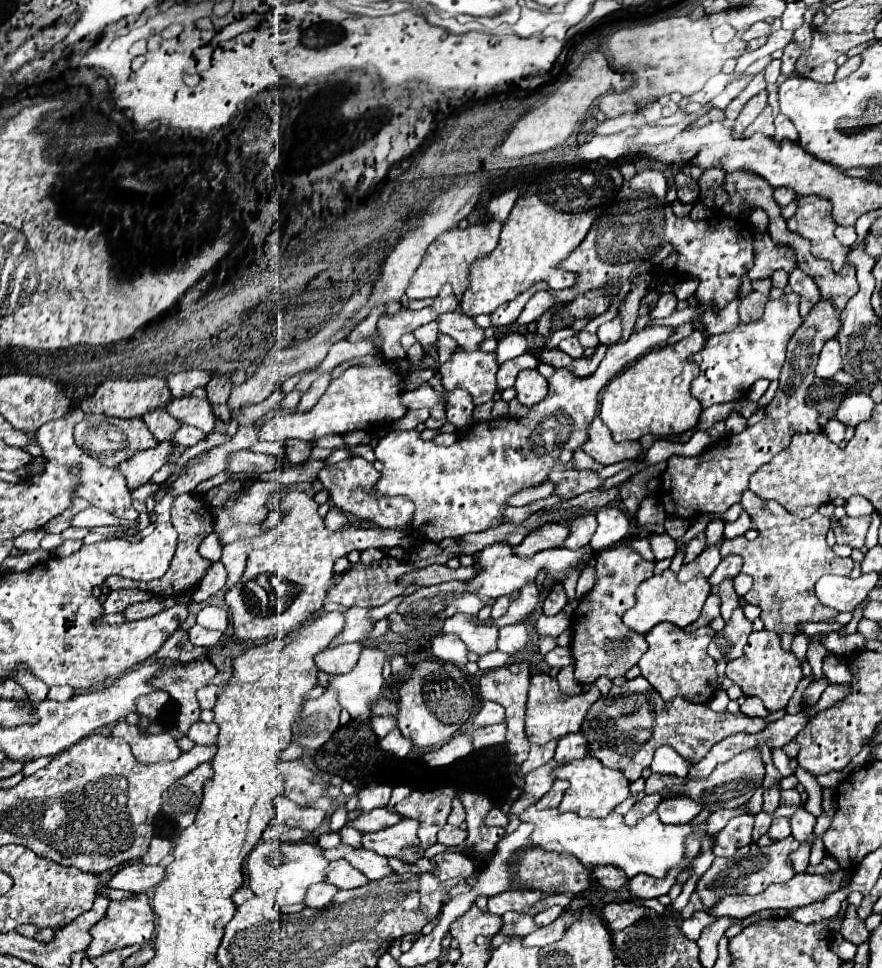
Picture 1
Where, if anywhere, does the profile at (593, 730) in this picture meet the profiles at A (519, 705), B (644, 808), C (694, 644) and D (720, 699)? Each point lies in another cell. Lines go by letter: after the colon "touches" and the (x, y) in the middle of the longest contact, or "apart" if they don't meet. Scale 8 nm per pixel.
A: apart
B: apart
C: touches (674, 698)
D: touches (714, 710)

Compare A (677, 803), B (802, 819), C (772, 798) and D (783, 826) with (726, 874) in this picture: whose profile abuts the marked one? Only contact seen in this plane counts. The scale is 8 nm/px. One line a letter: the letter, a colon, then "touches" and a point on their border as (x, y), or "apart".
A: apart
B: touches (795, 838)
C: apart
D: touches (782, 838)

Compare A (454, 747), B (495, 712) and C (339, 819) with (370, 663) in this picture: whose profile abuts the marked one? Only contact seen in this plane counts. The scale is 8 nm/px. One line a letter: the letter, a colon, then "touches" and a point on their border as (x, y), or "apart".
A: apart
B: apart
C: apart

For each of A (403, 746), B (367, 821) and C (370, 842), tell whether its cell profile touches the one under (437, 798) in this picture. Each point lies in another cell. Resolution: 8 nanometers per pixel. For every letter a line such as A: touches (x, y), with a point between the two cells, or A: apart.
A: apart
B: touches (399, 813)
C: touches (417, 830)

